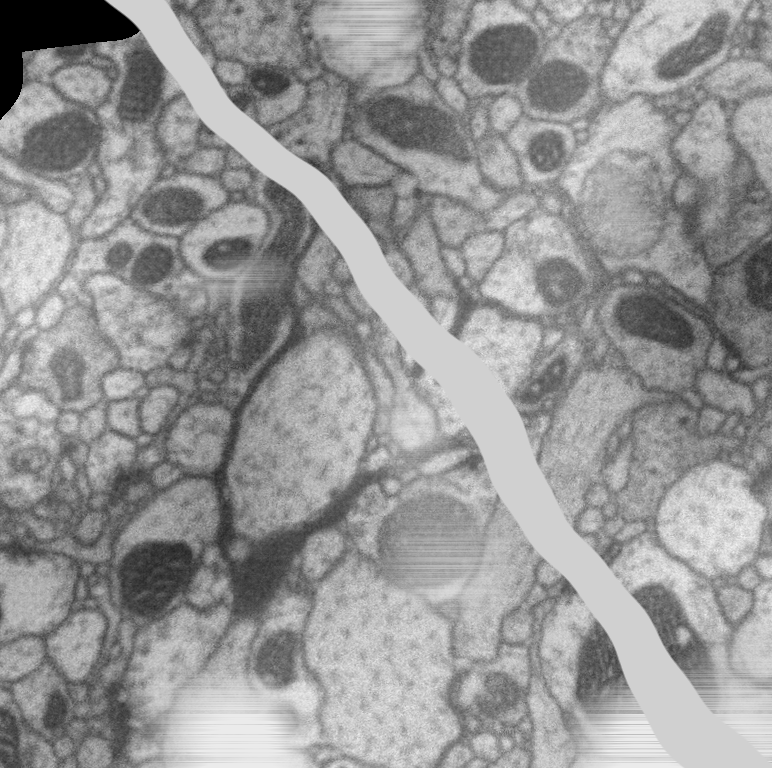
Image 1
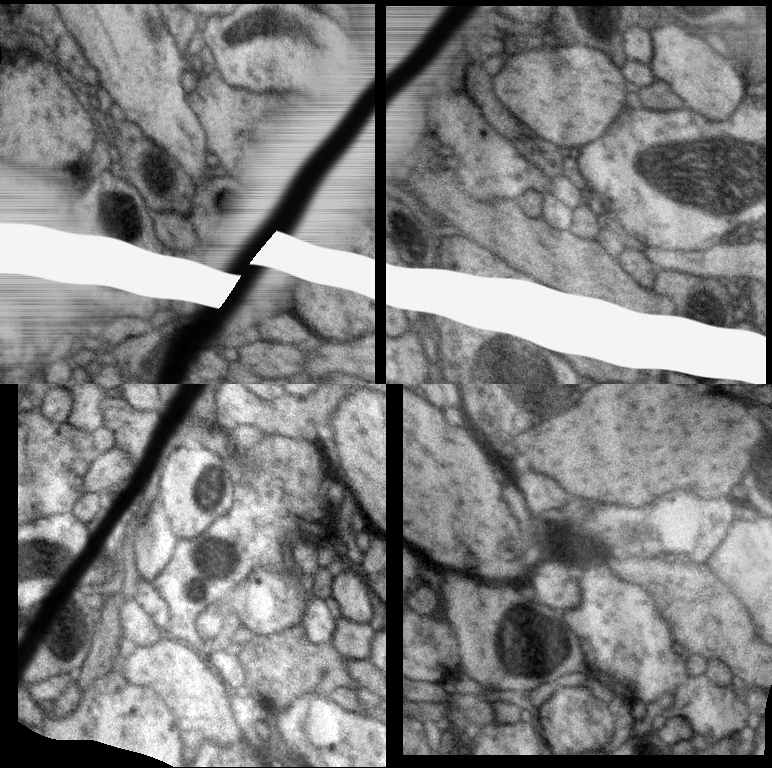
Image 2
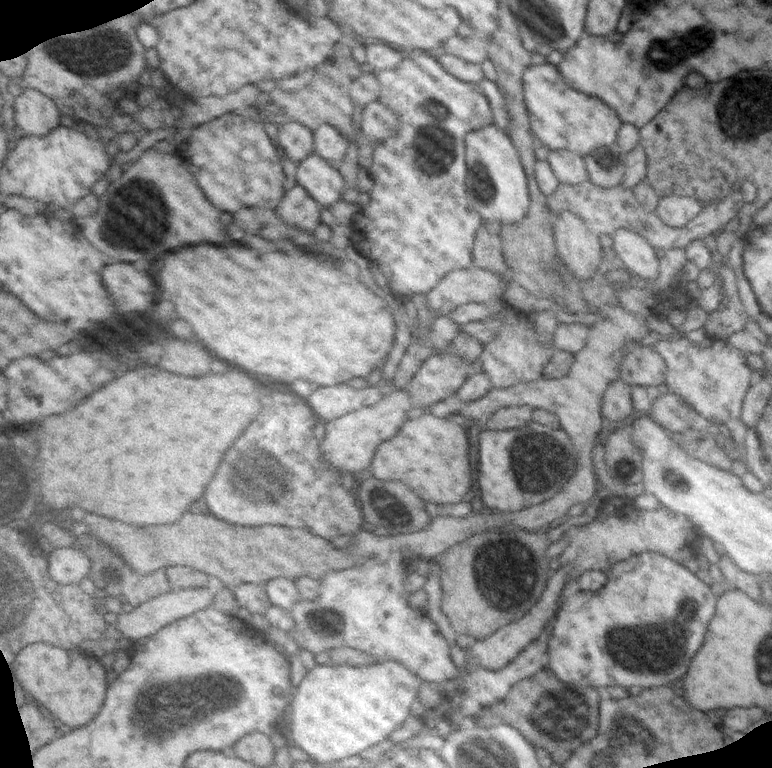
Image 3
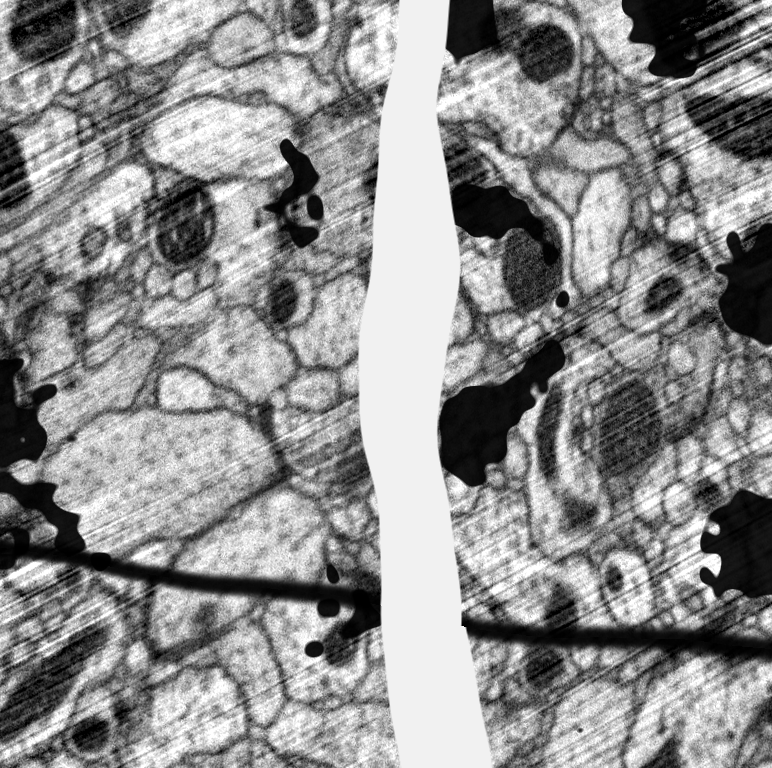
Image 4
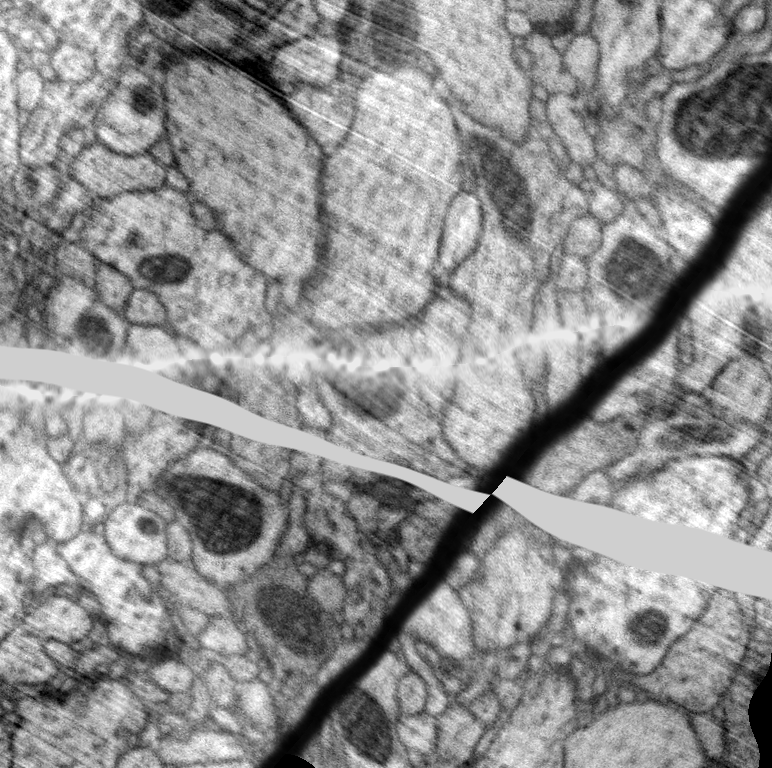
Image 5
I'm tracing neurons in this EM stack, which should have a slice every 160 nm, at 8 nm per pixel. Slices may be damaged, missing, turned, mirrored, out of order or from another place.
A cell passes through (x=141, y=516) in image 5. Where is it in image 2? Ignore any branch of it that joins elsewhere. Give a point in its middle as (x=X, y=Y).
(x=195, y=489)

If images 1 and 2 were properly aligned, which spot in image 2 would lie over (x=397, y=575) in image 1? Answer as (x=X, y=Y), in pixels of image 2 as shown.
(x=569, y=406)

